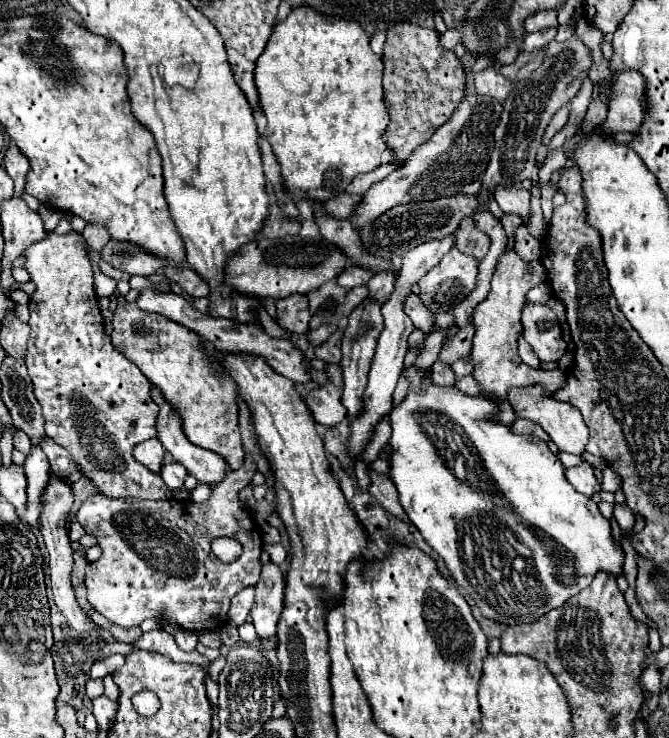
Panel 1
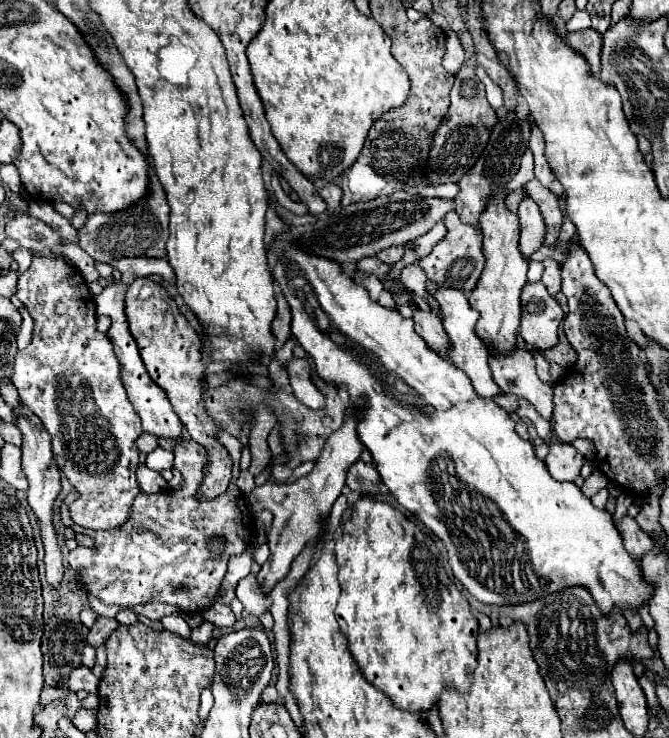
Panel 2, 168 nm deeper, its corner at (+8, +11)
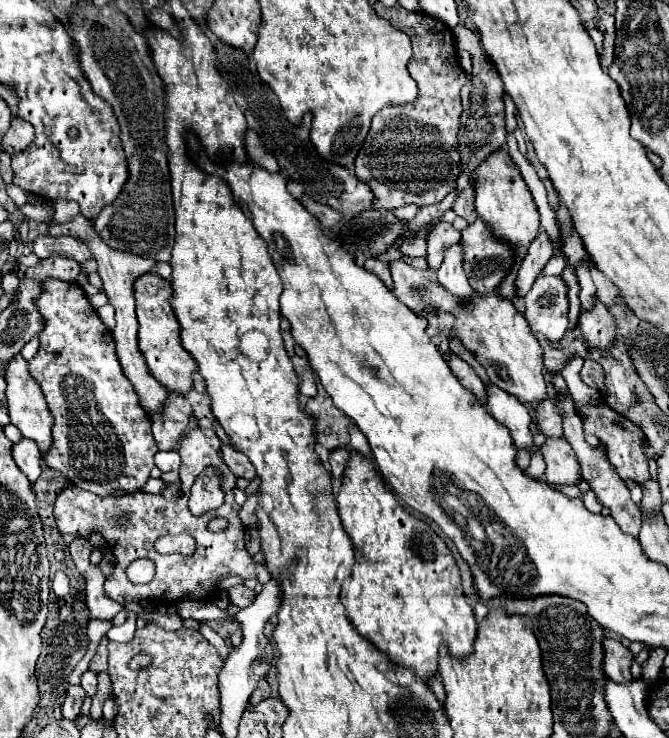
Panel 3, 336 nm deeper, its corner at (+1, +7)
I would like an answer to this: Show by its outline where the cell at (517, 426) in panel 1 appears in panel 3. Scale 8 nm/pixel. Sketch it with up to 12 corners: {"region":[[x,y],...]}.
{"region":[[544,399],[536,417],[546,437],[562,437],[564,411]]}

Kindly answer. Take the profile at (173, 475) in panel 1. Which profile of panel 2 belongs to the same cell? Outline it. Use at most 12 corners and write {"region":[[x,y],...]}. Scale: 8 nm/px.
{"region":[[161,447],[151,451],[145,463],[155,469],[171,469],[173,453]]}

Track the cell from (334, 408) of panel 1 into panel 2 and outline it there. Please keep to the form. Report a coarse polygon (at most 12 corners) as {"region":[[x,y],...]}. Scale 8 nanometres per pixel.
{"region":[[289,361],[289,383],[297,401],[323,409],[325,395],[311,379],[309,361]]}

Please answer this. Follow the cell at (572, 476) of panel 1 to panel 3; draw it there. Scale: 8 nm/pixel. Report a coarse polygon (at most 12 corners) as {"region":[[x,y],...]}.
{"region":[[566,439],[540,447],[544,481],[574,485],[580,465]]}

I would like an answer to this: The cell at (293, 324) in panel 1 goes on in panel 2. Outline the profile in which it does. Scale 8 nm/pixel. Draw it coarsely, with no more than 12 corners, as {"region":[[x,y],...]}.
{"region":[[277,295],[277,315],[271,329],[283,345],[291,335],[291,309]]}

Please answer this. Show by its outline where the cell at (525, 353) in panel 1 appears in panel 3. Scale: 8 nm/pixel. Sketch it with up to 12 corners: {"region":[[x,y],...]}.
{"region":[[556,389],[564,439],[598,503],[628,535],[640,531],[640,507],[630,499],[604,451],[584,439],[572,397]]}

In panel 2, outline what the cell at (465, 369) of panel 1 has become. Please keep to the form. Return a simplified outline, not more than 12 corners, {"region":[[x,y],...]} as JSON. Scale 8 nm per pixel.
{"region":[[437,289],[449,361],[481,397],[501,393],[485,343],[473,333],[479,313],[465,293]]}

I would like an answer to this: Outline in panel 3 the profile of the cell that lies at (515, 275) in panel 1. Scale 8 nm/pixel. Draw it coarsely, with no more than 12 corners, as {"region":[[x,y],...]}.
{"region":[[510,155],[474,171],[476,213],[516,253],[500,285],[516,297],[516,271],[538,235],[536,203]]}

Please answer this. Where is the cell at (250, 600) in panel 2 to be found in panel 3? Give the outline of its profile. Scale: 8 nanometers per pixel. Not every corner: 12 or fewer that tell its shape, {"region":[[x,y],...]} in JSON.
{"region":[[244,585],[228,589],[230,603],[248,607],[256,597]]}

